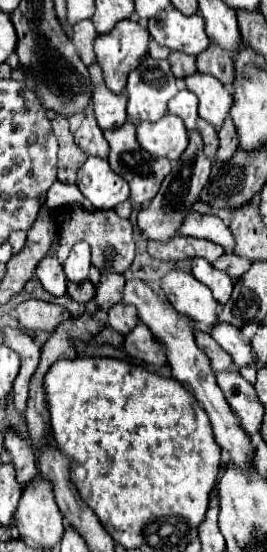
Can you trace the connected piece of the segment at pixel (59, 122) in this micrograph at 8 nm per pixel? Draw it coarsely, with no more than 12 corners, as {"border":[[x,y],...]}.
{"border":[[52,120],[60,142],[58,180],[74,184],[88,156],[76,146],[68,120]]}

